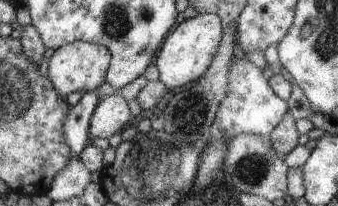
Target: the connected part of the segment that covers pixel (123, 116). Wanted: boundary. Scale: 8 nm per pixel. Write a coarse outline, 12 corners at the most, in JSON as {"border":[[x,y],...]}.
{"border":[[119,92],[93,113],[91,138],[111,138],[130,125],[132,110]]}

